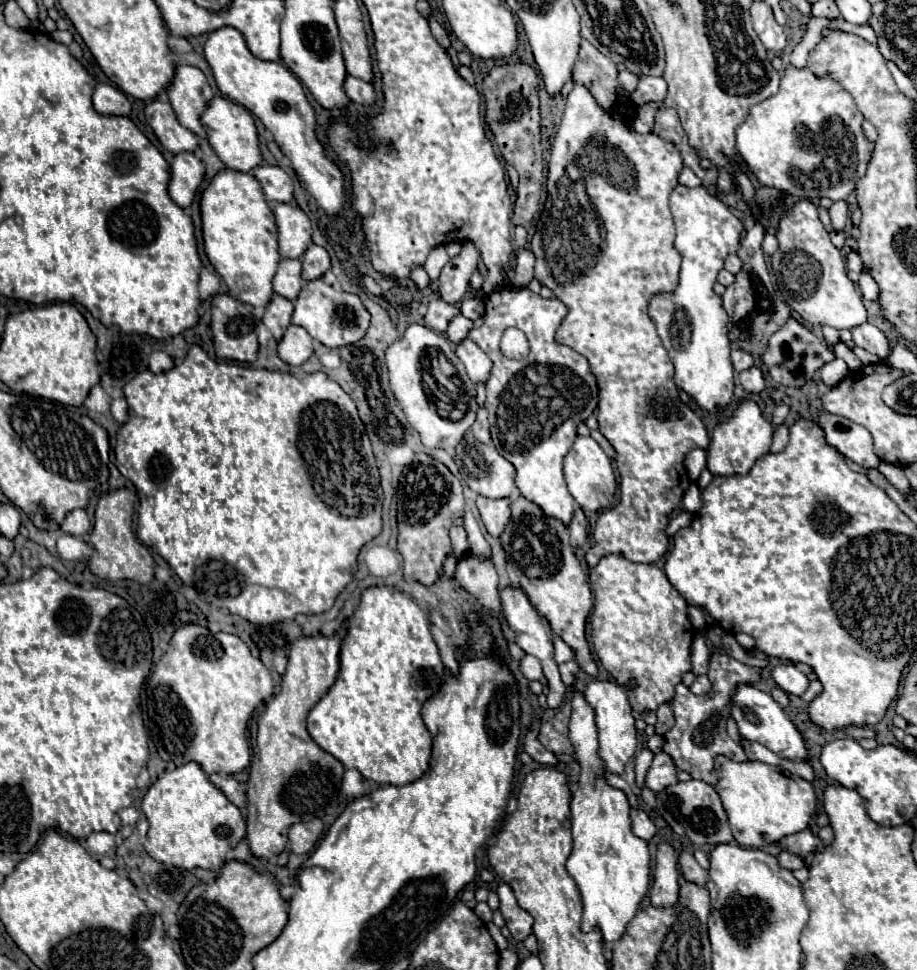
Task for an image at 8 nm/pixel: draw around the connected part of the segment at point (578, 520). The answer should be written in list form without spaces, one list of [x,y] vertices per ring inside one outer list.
[[[577,506],[573,520],[569,524],[569,536],[571,536],[571,546],[575,546],[575,548],[579,548],[587,538],[587,520],[585,520],[585,514],[579,506]]]

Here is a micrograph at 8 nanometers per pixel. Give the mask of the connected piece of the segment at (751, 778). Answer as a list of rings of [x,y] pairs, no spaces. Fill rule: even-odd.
[[[727,756],[715,758],[715,770],[719,776],[715,790],[729,816],[731,832],[737,844],[747,848],[763,848],[809,826],[815,812],[815,790],[811,782],[791,778],[791,774],[765,762],[735,762]]]

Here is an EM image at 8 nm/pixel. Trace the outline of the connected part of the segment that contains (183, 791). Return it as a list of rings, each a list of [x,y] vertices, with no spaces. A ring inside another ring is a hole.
[[[187,762],[173,772],[163,774],[147,790],[141,810],[149,820],[145,850],[153,860],[181,870],[219,870],[227,852],[245,838],[241,810],[209,782],[209,776],[195,762]]]

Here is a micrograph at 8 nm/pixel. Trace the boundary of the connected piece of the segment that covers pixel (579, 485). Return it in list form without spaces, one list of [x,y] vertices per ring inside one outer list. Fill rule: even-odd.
[[[577,436],[575,438],[575,442],[563,462],[563,476],[565,476],[565,482],[567,482],[571,496],[577,500],[577,504],[583,510],[597,512],[597,510],[605,510],[611,506],[615,490],[617,490],[611,458],[603,452],[603,448],[591,436]]]

